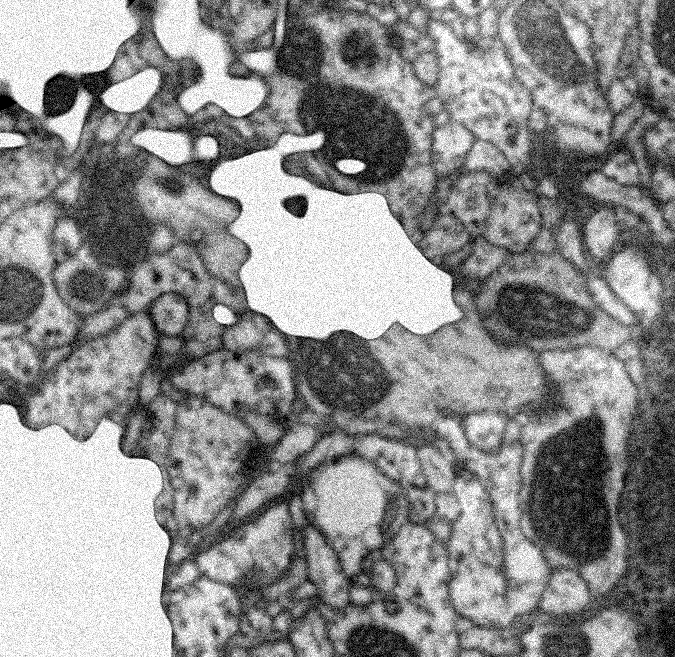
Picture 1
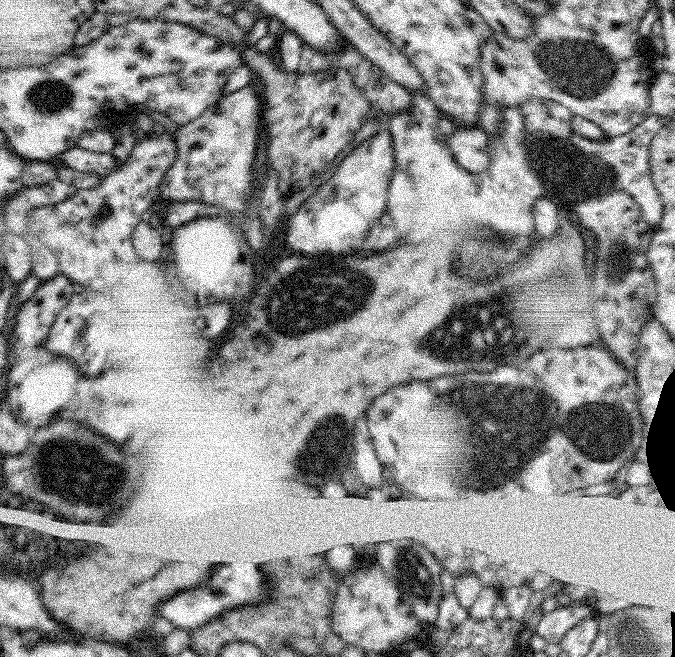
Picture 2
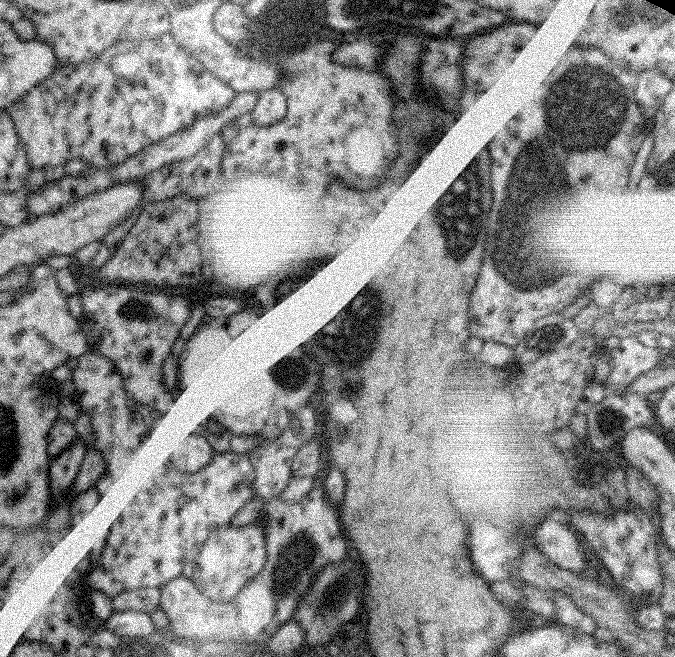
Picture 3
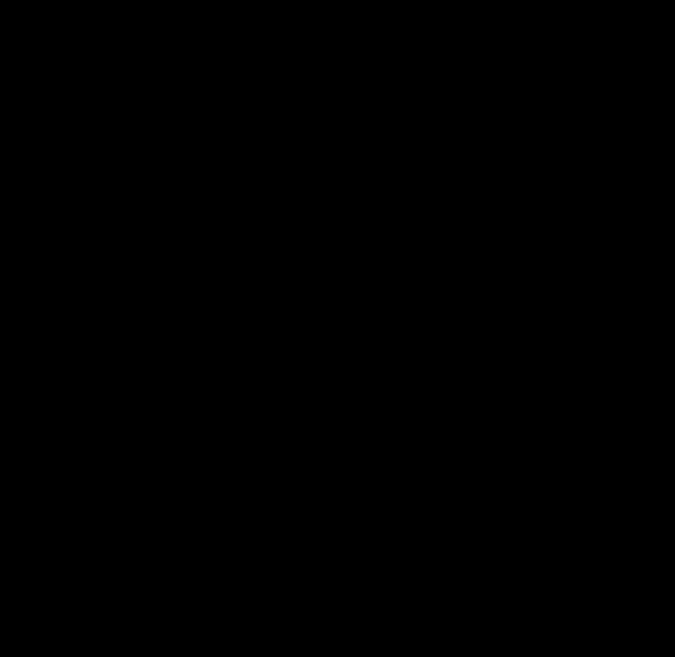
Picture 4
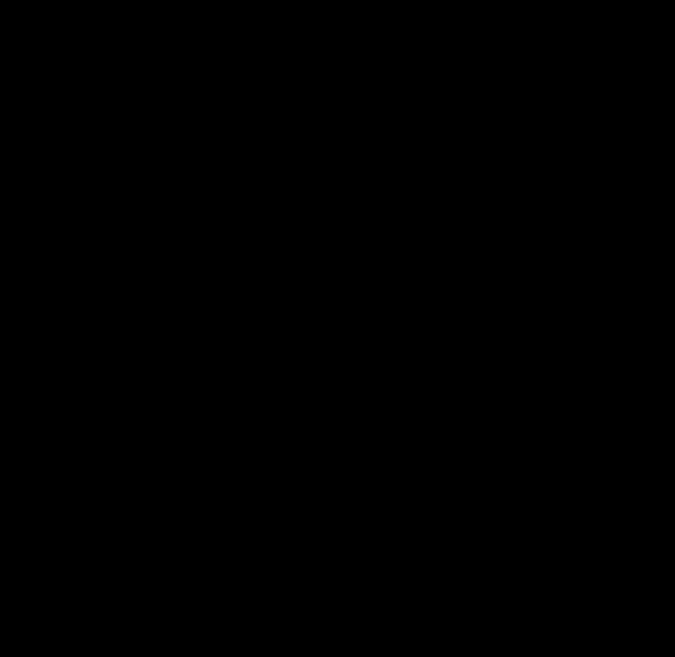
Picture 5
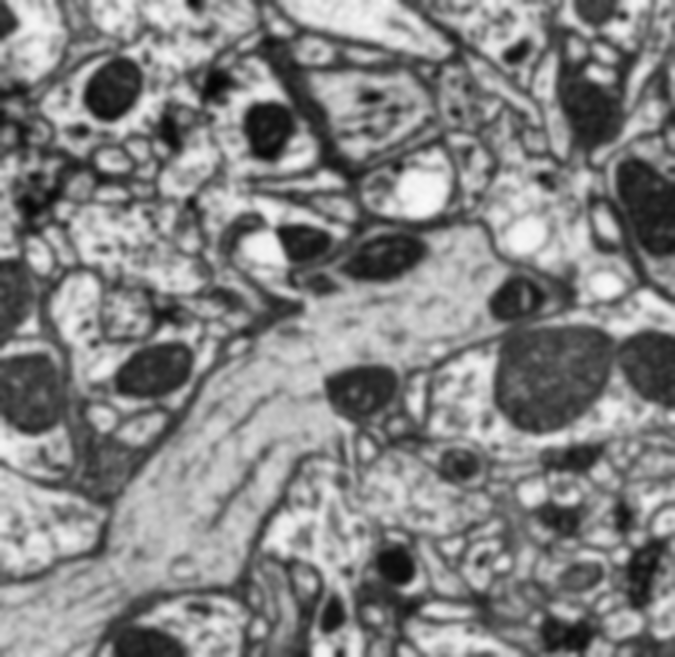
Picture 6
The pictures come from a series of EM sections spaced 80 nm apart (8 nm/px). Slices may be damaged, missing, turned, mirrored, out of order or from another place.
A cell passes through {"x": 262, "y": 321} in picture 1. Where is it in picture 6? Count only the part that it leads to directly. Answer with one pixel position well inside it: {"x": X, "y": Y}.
{"x": 475, "y": 168}

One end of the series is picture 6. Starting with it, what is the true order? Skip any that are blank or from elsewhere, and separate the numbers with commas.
6, 3, 2, 1

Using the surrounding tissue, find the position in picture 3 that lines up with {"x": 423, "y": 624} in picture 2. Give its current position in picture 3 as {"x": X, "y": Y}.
{"x": 577, "y": 346}

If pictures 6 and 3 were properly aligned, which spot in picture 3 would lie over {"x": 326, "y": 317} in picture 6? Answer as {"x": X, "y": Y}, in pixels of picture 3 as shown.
{"x": 385, "y": 400}

